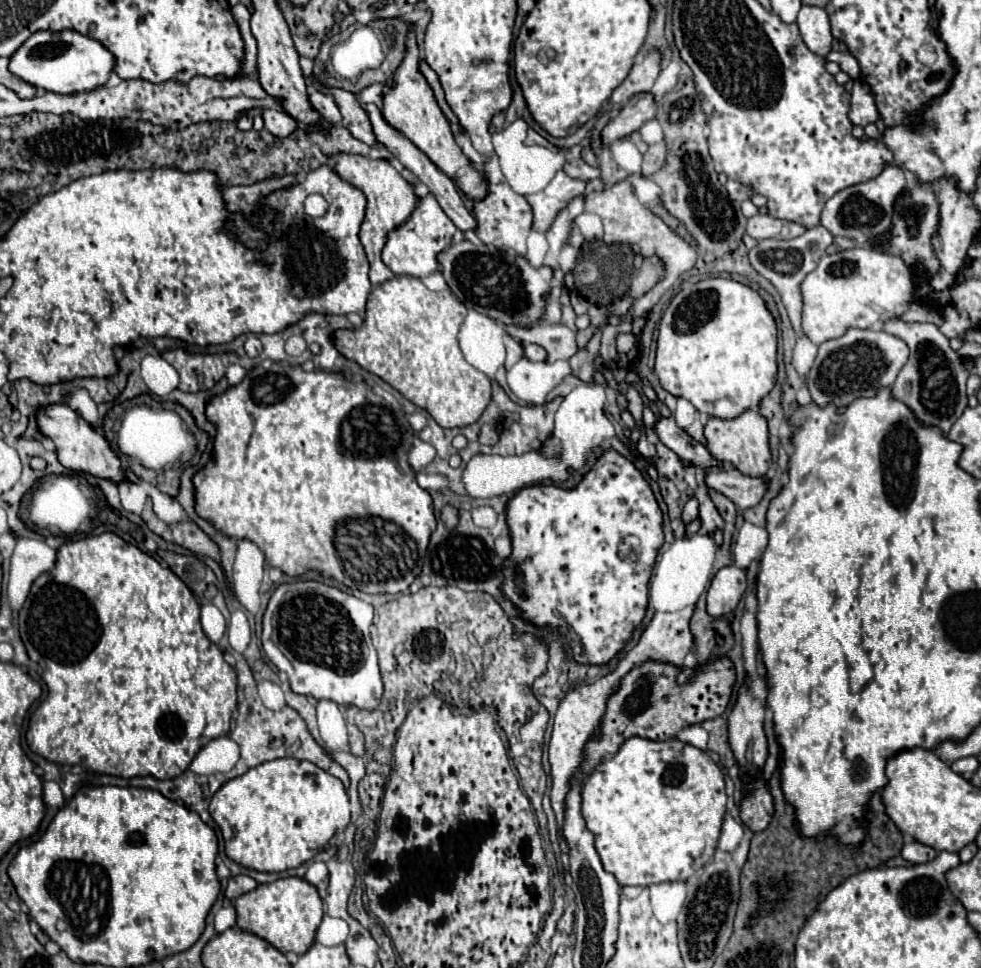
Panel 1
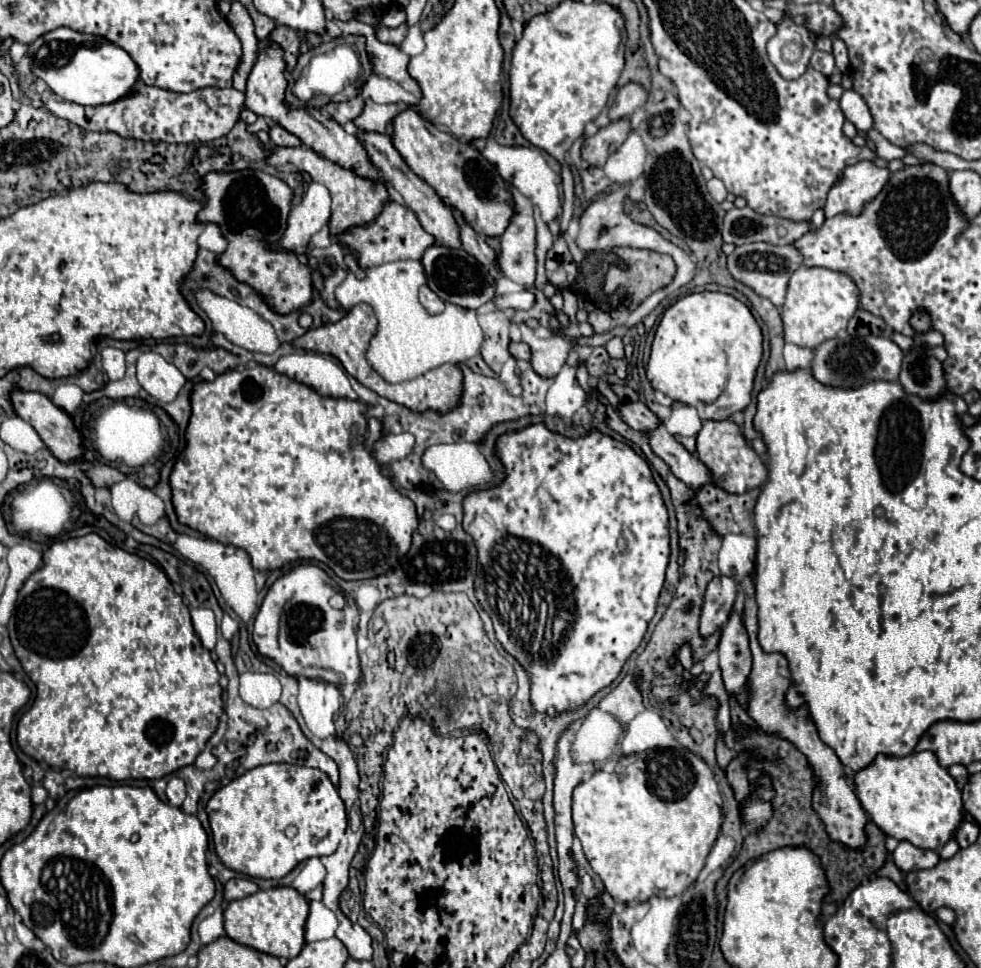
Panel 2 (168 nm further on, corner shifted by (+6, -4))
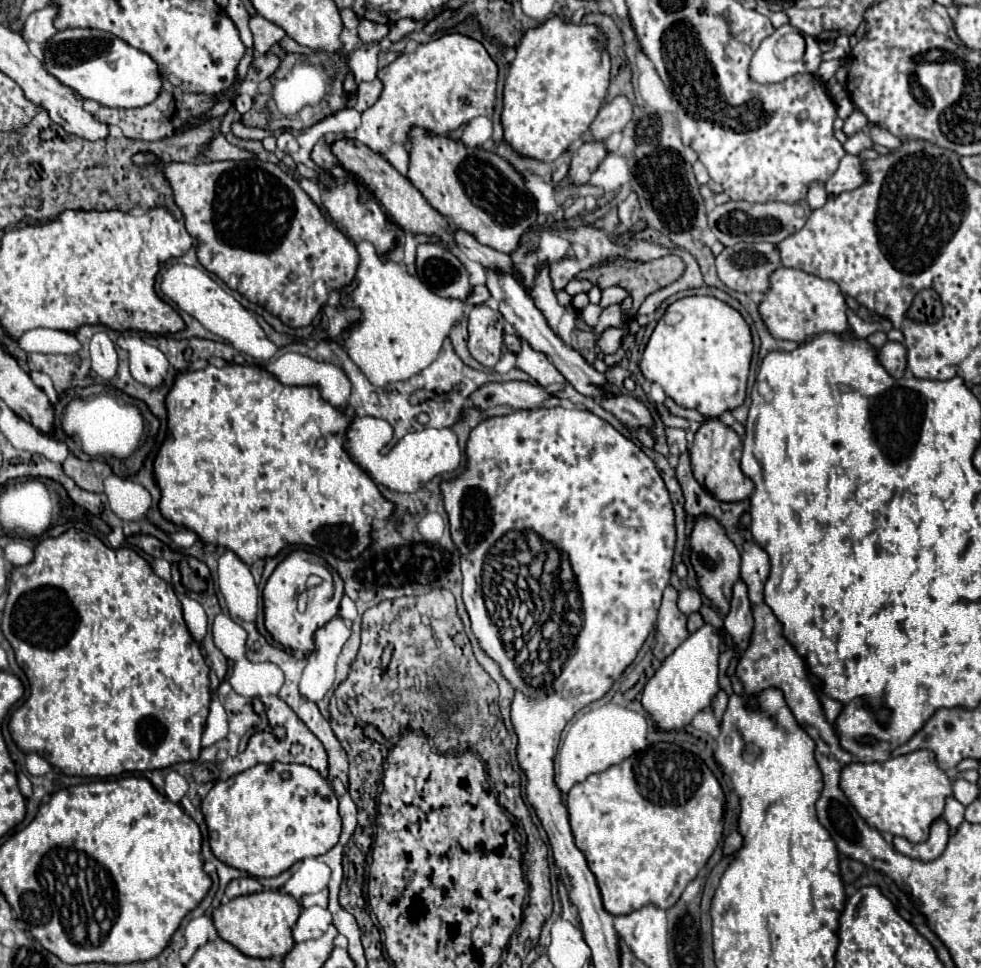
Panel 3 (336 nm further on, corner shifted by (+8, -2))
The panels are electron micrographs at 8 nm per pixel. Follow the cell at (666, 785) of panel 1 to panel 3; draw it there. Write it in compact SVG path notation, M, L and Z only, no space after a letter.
M653 743L623 763L577 783L567 795L569 823L575 845L583 851L589 869L597 877L603 907L611 915L623 915L647 903L663 909L675 905L723 835L723 805L725 795L711 769L701 757L675 743Z

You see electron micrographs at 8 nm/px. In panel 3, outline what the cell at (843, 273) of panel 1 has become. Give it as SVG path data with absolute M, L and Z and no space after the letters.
M779 267L771 275L771 289L763 297L759 313L775 339L789 339L795 343L803 343L819 333L843 333L849 327L847 303L839 285L801 269Z

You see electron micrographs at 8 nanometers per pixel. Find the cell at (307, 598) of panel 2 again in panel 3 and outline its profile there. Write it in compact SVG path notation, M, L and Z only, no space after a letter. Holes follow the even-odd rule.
M303 549L293 551L287 559L283 559L273 575L269 577L263 589L263 615L265 629L273 637L273 641L281 643L287 651L301 651L305 655L315 651L315 631L325 627L331 619L339 615L341 599L345 595L343 581L335 583L331 571L325 567L323 559ZM311 577L319 577L321 585L309 587L307 581Z

